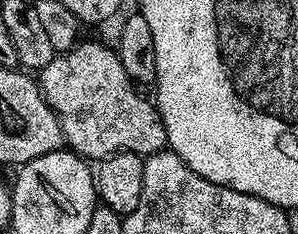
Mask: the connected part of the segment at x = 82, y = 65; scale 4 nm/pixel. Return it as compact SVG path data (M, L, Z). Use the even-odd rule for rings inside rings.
M80 41L70 51L56 54L49 65L42 67L37 73L37 82L45 101L59 119L66 146L86 160L107 159L118 151L132 151L135 155L146 157L167 147L165 125L159 116L158 107L148 96L146 99L139 95L140 88L131 80L129 73L125 73L125 65L121 65L118 50L114 46Z

